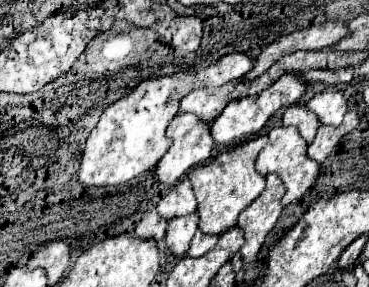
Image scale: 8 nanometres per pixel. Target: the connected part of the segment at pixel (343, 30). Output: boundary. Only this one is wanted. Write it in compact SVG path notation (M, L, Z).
M328 21L328 23L322 23L322 25L312 27L312 29L302 29L302 31L290 33L290 35L274 41L272 45L264 47L256 59L254 69L244 79L254 79L254 77L266 73L266 69L270 69L284 55L290 55L290 53L300 51L300 49L310 51L310 49L332 47L348 35L350 35L348 21Z

